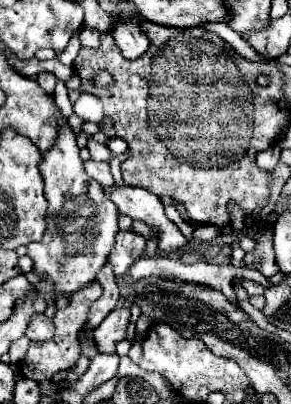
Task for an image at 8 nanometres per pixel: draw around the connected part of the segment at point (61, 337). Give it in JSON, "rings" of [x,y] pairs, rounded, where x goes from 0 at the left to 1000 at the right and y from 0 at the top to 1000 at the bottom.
{"rings":[[[333,700],[299,705],[292,715],[271,715],[271,725],[251,725],[237,740],[237,755],[223,765],[196,765],[182,800],[189,800],[189,834],[148,849],[107,849],[86,889],[72,894],[65,913],[72,928],[113,943],[175,943],[203,918],[244,913],[265,889],[278,884],[278,854],[271,854],[271,819],[299,795],[299,765],[306,755],[347,735],[347,710]]]}

